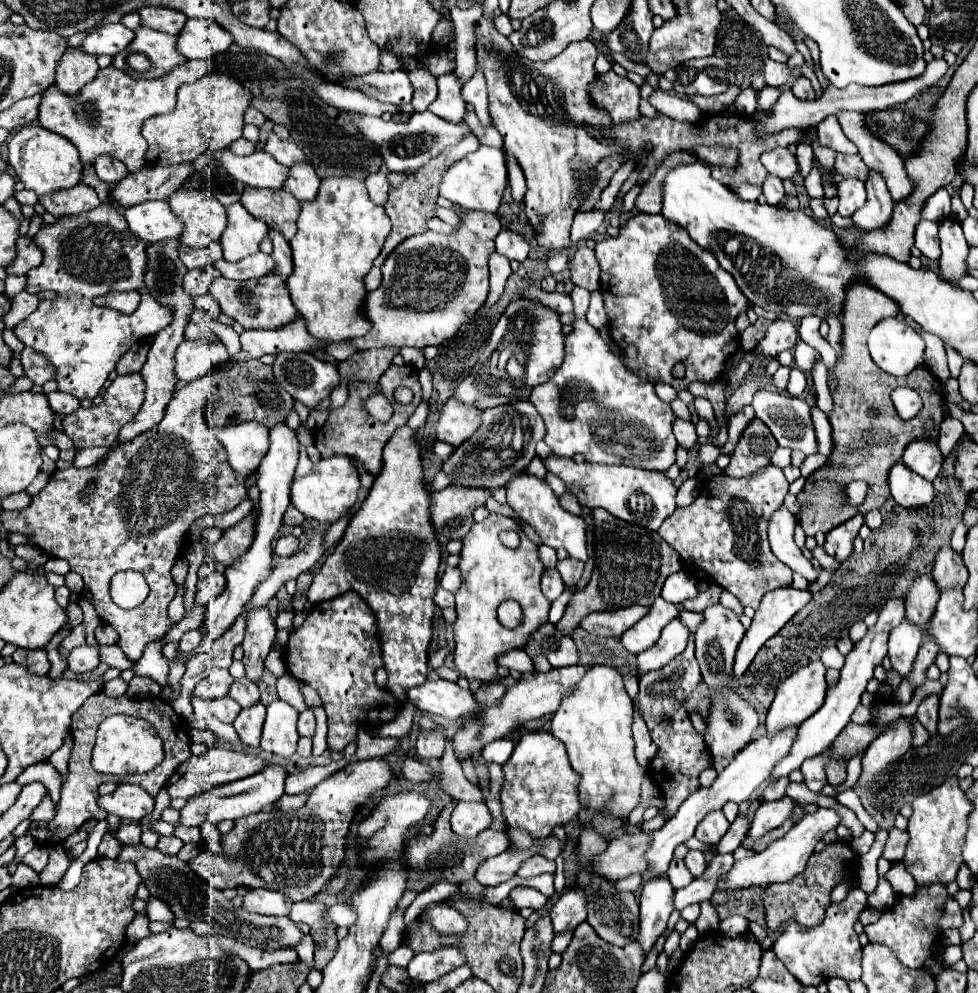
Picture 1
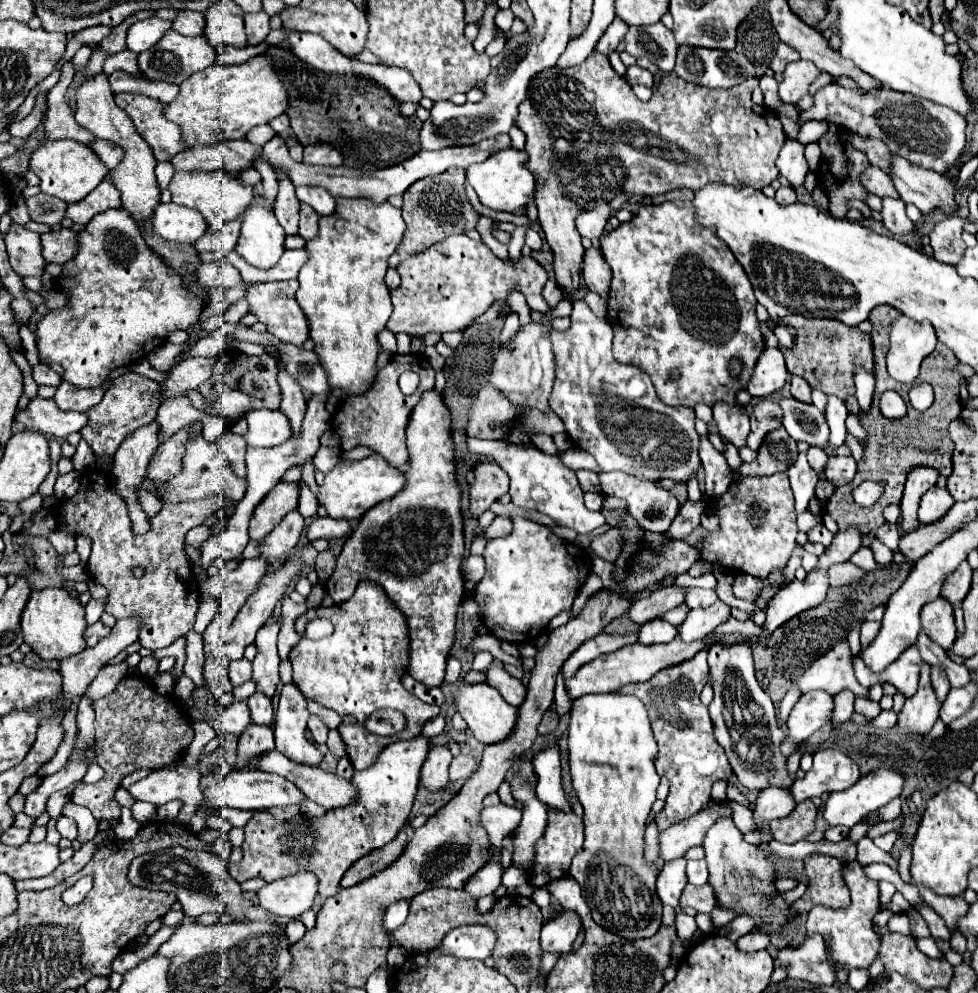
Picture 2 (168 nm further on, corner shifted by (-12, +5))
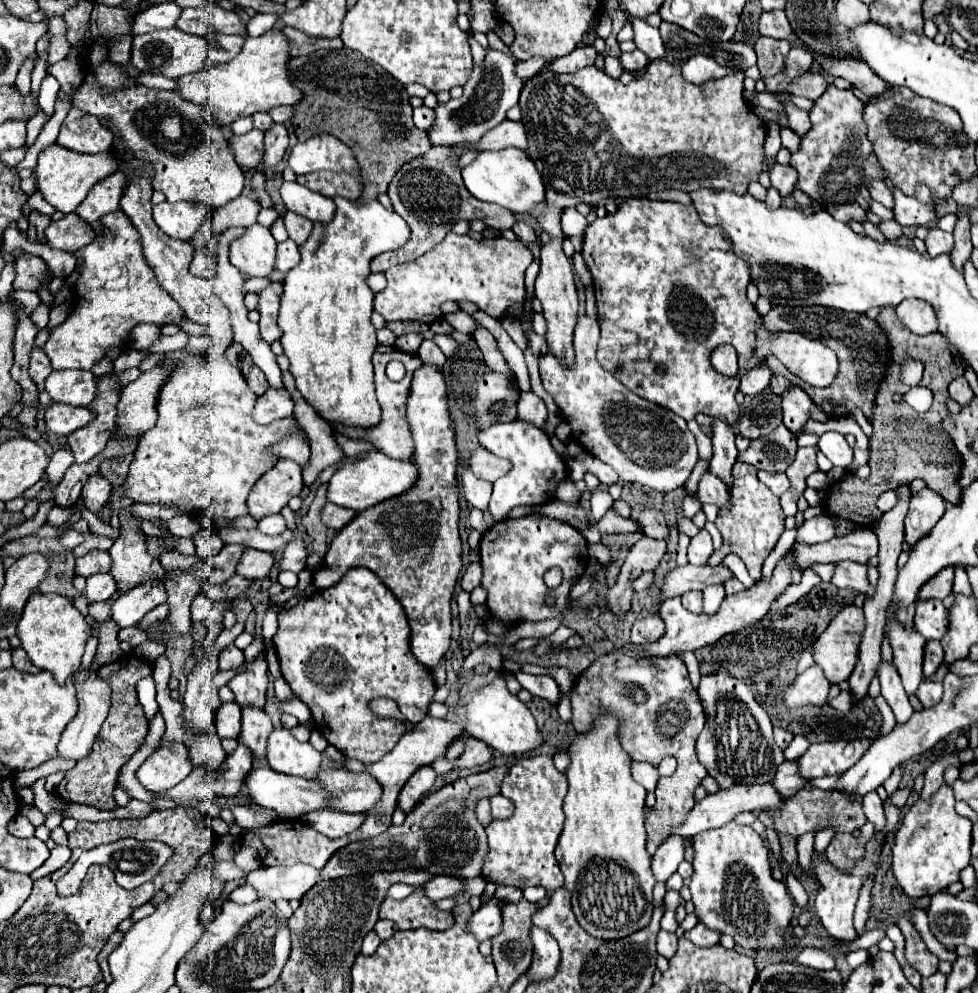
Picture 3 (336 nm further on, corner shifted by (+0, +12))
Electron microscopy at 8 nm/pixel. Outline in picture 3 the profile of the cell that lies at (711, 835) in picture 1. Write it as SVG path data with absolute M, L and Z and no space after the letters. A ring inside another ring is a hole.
M728 822L722 828L700 832L692 838L694 874L690 882L696 916L708 928L730 934L744 948L790 950L794 900L784 886L772 878L768 848L764 840L750 828Z

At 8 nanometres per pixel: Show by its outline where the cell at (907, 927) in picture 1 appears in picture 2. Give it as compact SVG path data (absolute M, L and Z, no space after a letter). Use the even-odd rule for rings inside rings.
M896 913L896 915L892 915L890 921L888 921L888 927L890 927L890 931L910 935L910 923L908 923L908 917L906 917L904 913Z

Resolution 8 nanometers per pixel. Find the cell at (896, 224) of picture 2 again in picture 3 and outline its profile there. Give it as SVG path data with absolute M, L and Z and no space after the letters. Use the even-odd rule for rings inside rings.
M882 220L878 224L880 232L888 238L888 240L896 240L898 236L902 236L902 226L896 222L896 220Z

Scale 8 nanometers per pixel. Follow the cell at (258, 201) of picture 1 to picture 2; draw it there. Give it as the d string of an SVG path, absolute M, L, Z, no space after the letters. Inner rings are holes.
M300 205L300 231L298 235L304 241L310 241L318 233L318 213L310 205Z

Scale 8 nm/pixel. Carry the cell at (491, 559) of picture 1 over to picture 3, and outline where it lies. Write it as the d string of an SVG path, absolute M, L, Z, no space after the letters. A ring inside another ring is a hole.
M530 514L516 520L496 522L494 528L486 530L480 542L480 564L482 564L482 586L488 592L488 612L490 616L502 620L504 624L516 624L524 620L546 620L564 610L570 588L578 580L578 570L584 570L588 564L584 536L566 522ZM558 566L564 574L562 586L550 590L542 576L546 570ZM546 596L552 596L554 602L548 604Z

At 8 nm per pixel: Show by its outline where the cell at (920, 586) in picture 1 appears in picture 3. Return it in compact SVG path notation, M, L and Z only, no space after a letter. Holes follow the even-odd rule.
M942 600L916 602L914 626L926 640L940 640L948 630L948 610Z

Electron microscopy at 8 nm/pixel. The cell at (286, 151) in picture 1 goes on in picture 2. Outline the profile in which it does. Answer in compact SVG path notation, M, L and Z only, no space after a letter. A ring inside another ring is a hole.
M306 145L304 147L304 163L306 165L332 165L332 167L340 167L344 165L344 157L340 151L336 151L332 145Z

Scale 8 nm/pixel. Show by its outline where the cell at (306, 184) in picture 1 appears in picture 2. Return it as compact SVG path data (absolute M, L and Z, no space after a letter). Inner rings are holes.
M298 187L296 195L302 203L310 205L318 215L332 215L336 209L334 197L320 187Z

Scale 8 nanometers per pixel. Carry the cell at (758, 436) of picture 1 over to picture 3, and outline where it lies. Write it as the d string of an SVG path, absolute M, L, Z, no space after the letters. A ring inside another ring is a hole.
M780 424L770 436L752 440L748 450L738 454L738 462L748 462L766 472L784 472L792 464L796 450L796 436Z

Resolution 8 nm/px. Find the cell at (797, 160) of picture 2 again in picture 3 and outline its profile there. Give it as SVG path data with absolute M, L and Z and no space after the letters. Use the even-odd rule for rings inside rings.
M774 162L770 168L770 182L782 196L790 196L796 186L796 170L790 164Z

